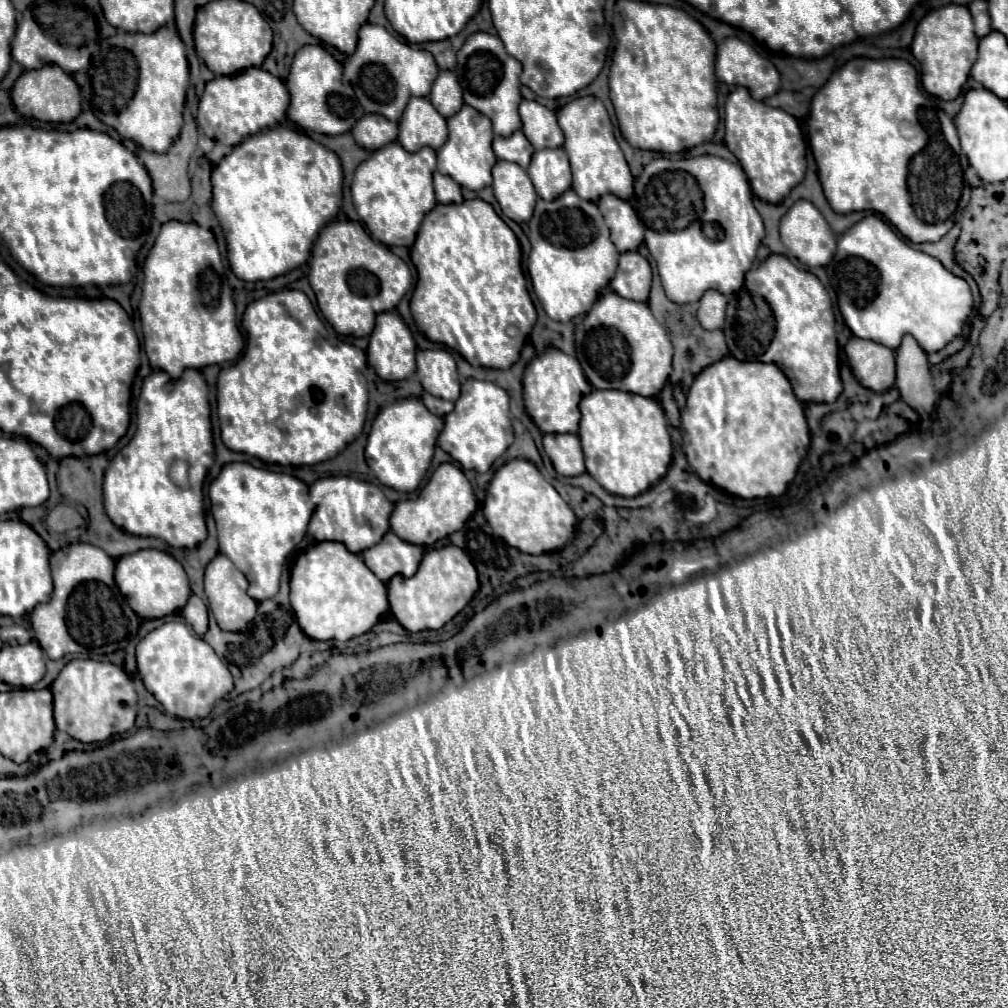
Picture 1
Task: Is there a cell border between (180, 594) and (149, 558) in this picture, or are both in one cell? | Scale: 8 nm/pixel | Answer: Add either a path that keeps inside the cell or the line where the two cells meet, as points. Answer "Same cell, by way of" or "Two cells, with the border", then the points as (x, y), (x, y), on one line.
Same cell, by way of (181, 593), (175, 582), (167, 573)

